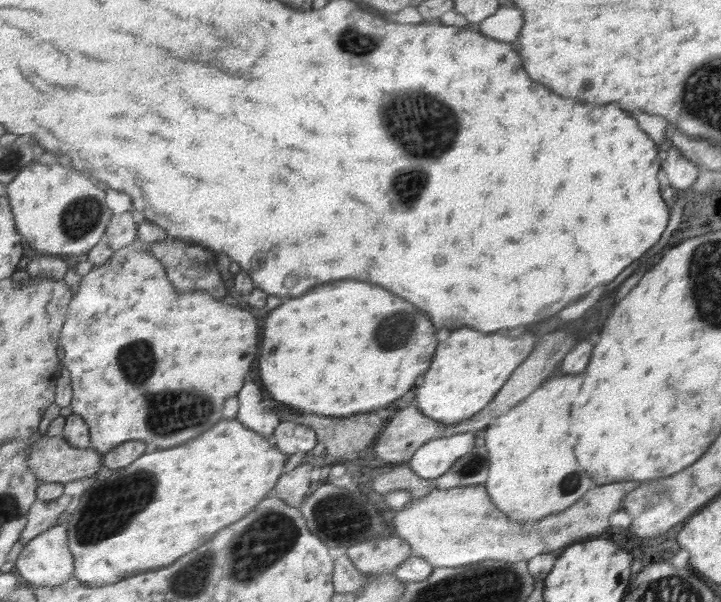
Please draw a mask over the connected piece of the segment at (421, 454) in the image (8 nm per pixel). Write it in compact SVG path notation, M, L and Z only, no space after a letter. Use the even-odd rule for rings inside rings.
M460 433L428 441L406 464L422 478L442 477L460 457L475 448L474 440L474 433Z

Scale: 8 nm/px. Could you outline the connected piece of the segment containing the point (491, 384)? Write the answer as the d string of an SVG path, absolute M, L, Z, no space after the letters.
M462 328L454 330L446 342L440 342L440 354L432 362L432 370L422 378L422 386L416 390L418 407L426 418L445 425L471 420L506 385L512 370L516 370L526 356L533 352L534 336L524 334L508 338L502 334L482 334L480 331Z

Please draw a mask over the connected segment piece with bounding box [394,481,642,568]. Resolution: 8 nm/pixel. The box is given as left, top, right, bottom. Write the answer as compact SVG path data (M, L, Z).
M615 482L608 486L592 488L590 492L575 502L570 509L563 510L560 514L544 517L540 521L519 523L509 519L492 501L484 485L469 487L456 487L446 490L434 488L426 496L412 500L409 504L398 510L394 516L396 534L406 540L411 546L414 556L425 558L433 567L456 568L457 566L471 565L480 561L500 560L504 562L518 562L530 560L534 556L570 546L582 538L598 536L609 527L610 514L620 511L623 506L624 496L632 490L639 488L638 482Z

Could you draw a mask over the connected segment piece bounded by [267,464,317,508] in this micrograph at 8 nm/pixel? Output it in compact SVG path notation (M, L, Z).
M304 464L292 472L284 472L267 496L279 498L288 503L288 506L299 508L314 487L310 480L310 472L315 465L317 464Z

